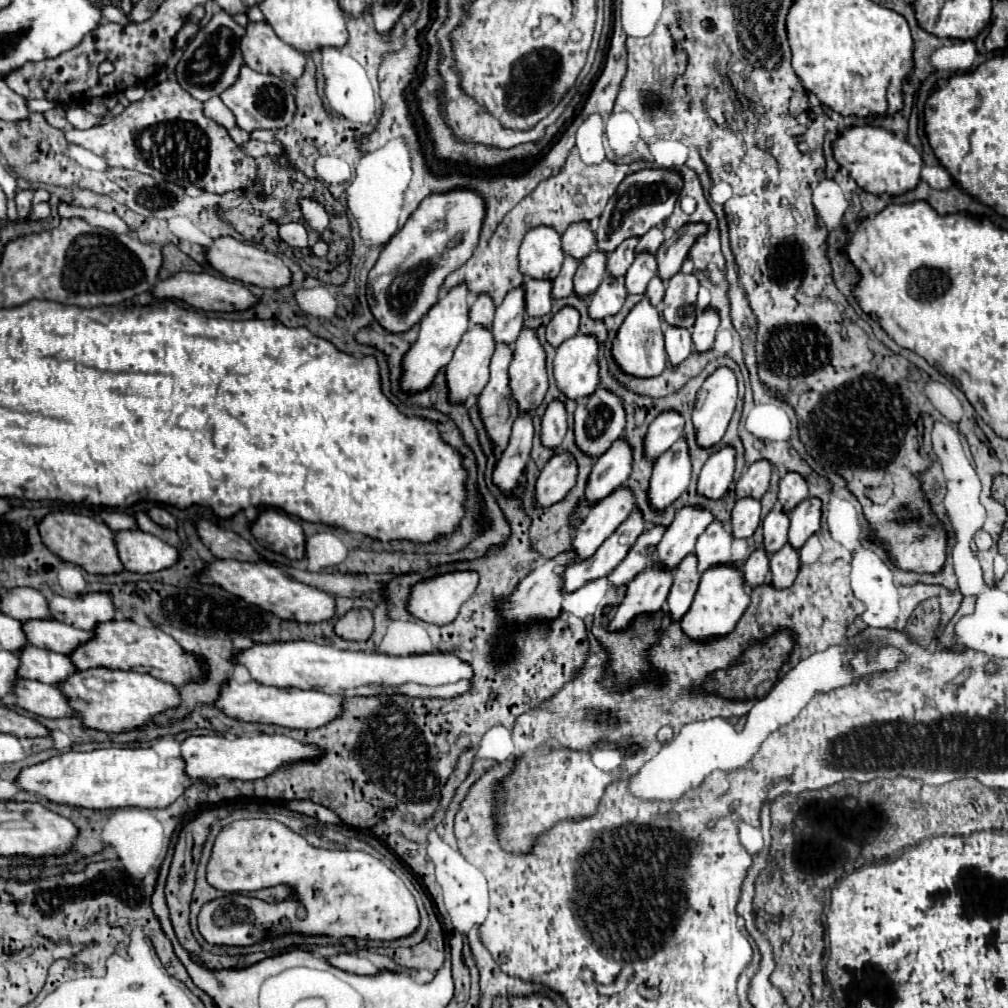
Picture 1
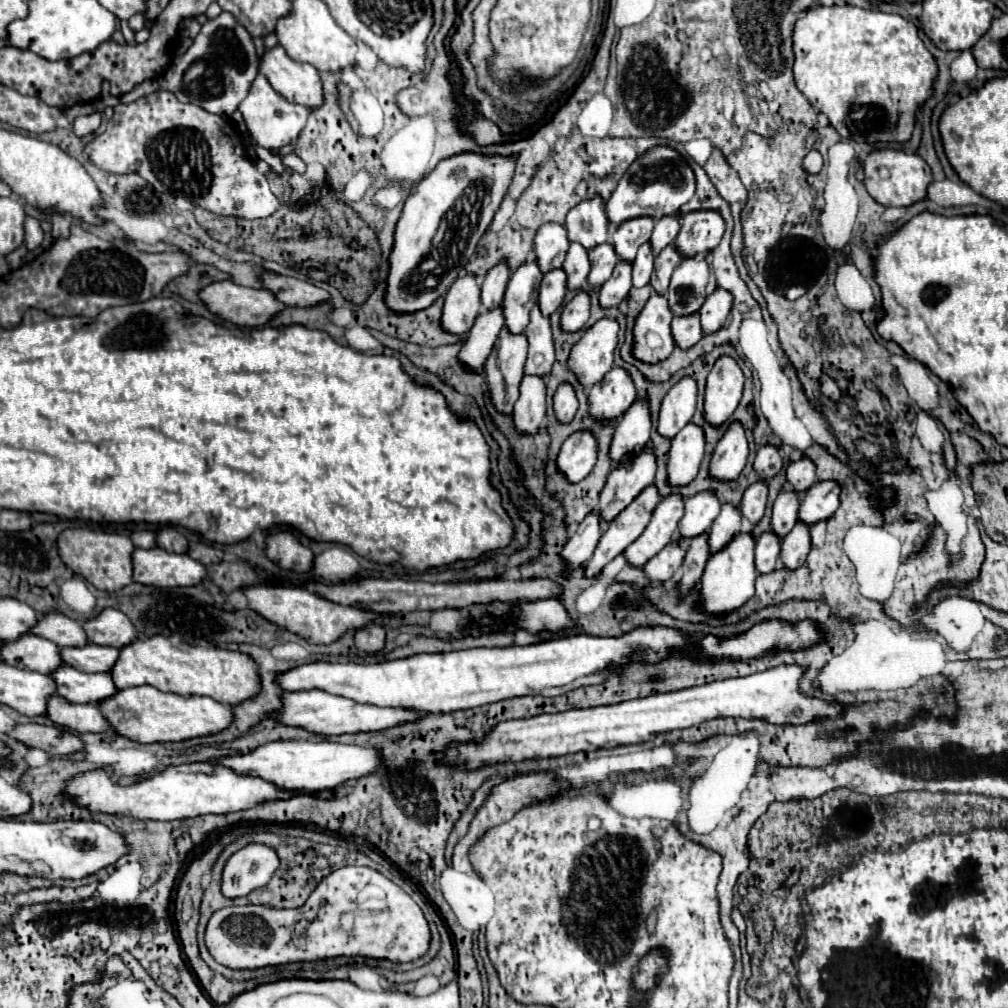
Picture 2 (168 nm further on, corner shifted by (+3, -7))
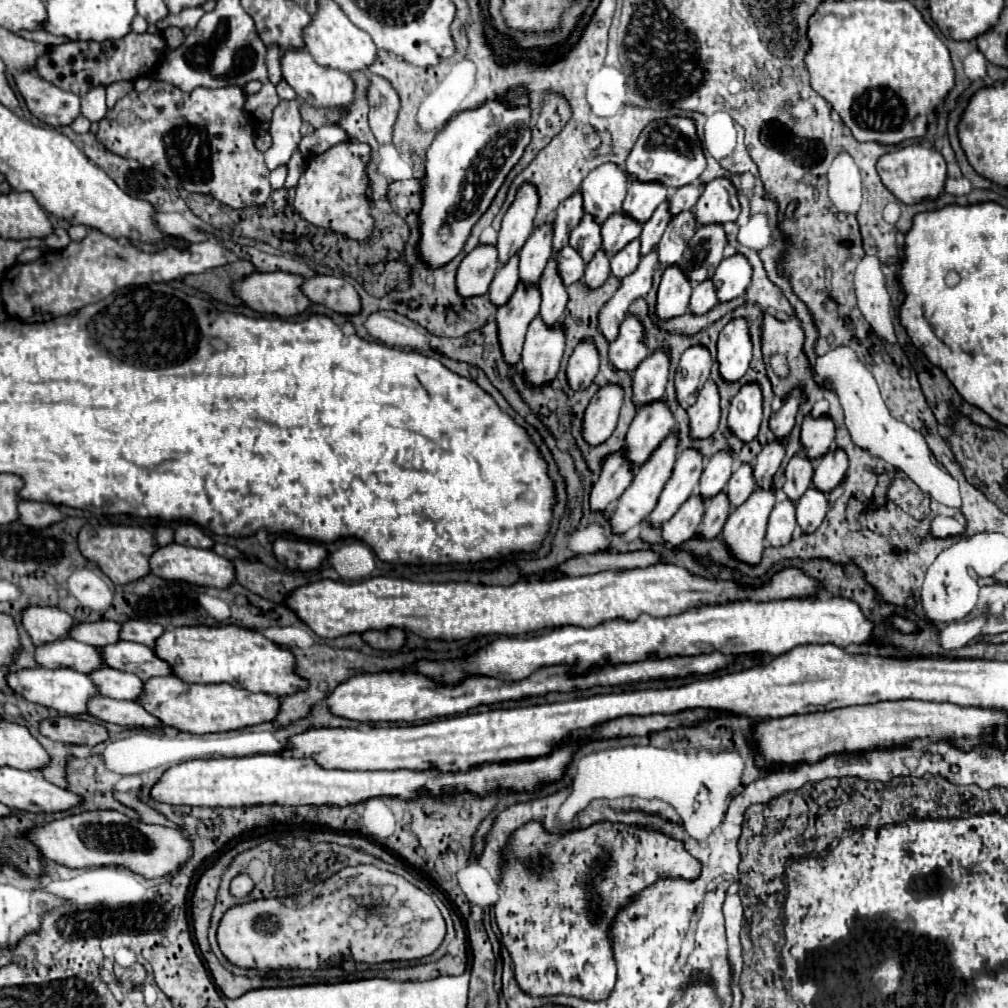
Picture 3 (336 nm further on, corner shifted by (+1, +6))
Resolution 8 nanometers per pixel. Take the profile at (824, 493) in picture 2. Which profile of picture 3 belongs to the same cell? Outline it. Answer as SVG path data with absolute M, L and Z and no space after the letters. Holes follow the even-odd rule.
M834 448L822 458L818 458L812 466L814 466L814 476L812 476L814 488L828 494L846 478L848 458L846 458L846 452L842 452L840 448Z

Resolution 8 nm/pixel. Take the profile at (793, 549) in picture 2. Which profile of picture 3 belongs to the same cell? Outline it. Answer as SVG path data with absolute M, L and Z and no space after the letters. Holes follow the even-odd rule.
M808 488L806 494L796 502L796 520L802 534L812 534L824 520L828 512L826 494L818 492L816 488Z

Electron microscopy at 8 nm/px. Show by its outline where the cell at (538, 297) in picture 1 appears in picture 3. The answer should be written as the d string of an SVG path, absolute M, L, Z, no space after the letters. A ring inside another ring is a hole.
M564 246L562 250L558 250L554 254L554 260L558 264L558 274L560 274L564 286L570 286L572 282L578 282L582 278L584 262L582 262L582 256L574 248Z

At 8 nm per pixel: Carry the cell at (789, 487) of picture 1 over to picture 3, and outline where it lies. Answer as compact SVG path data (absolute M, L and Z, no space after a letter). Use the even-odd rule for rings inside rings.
M806 416L802 424L802 436L800 436L804 456L808 460L816 460L830 450L832 442L834 442L834 424L828 416L822 418Z

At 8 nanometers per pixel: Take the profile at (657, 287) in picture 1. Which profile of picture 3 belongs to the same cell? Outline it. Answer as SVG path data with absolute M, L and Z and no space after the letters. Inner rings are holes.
M680 212L678 216L672 218L672 222L668 224L668 228L656 248L660 266L666 268L666 266L678 264L684 248L688 246L690 238L694 236L694 228L696 228L696 220L694 220L692 212Z

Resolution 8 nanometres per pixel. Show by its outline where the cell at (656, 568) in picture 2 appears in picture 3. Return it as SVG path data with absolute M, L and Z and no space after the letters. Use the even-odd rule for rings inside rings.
M700 496L688 498L680 510L662 526L662 540L672 548L682 546L690 538L696 538L700 532L704 514L704 500Z

